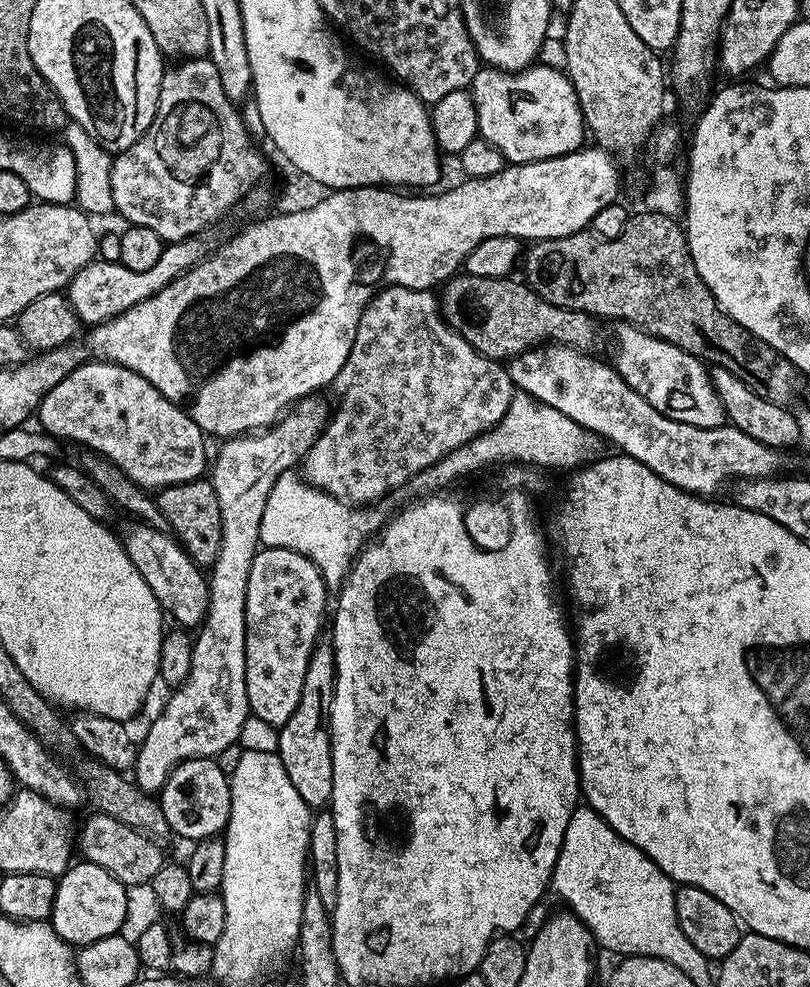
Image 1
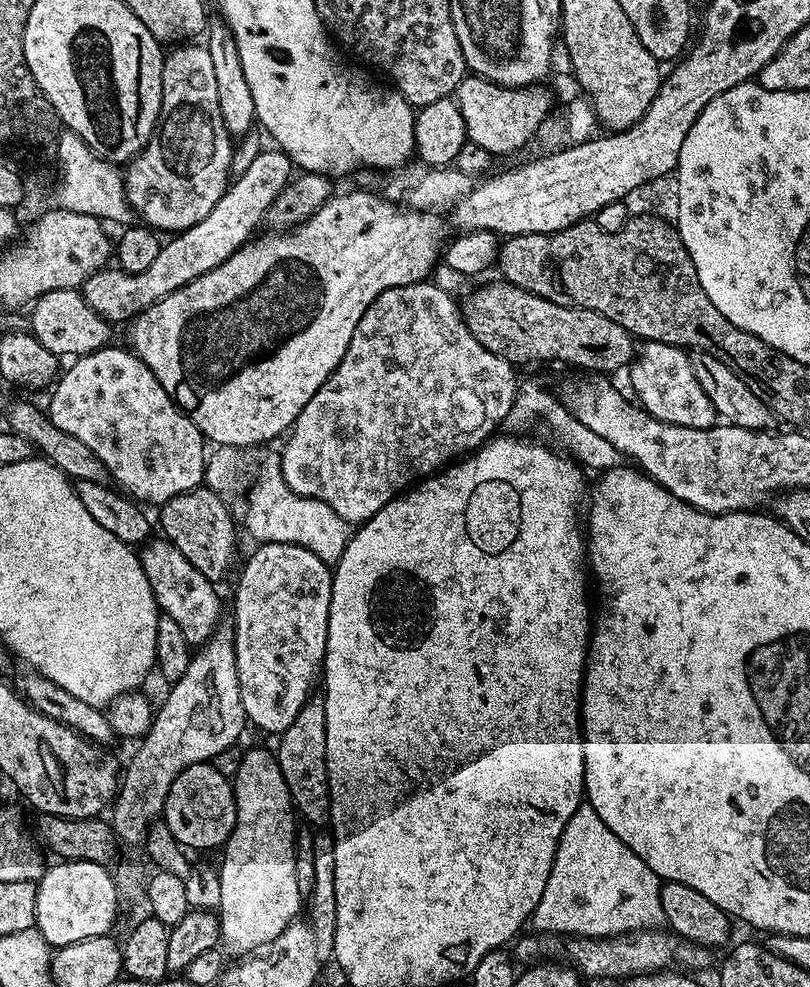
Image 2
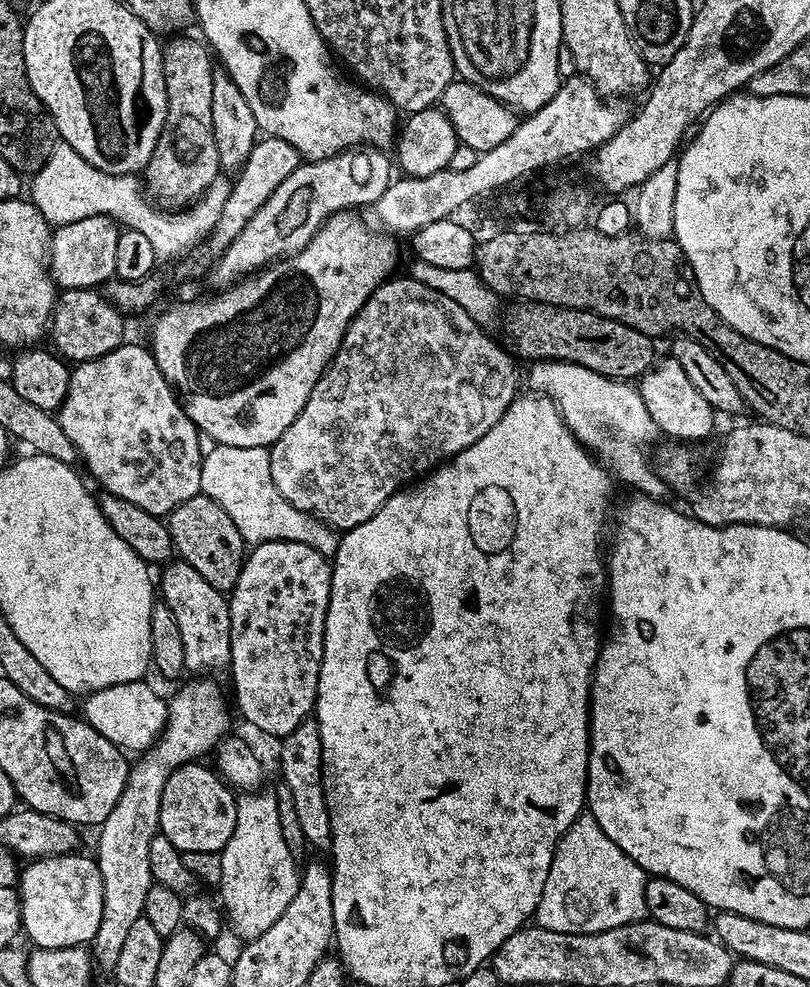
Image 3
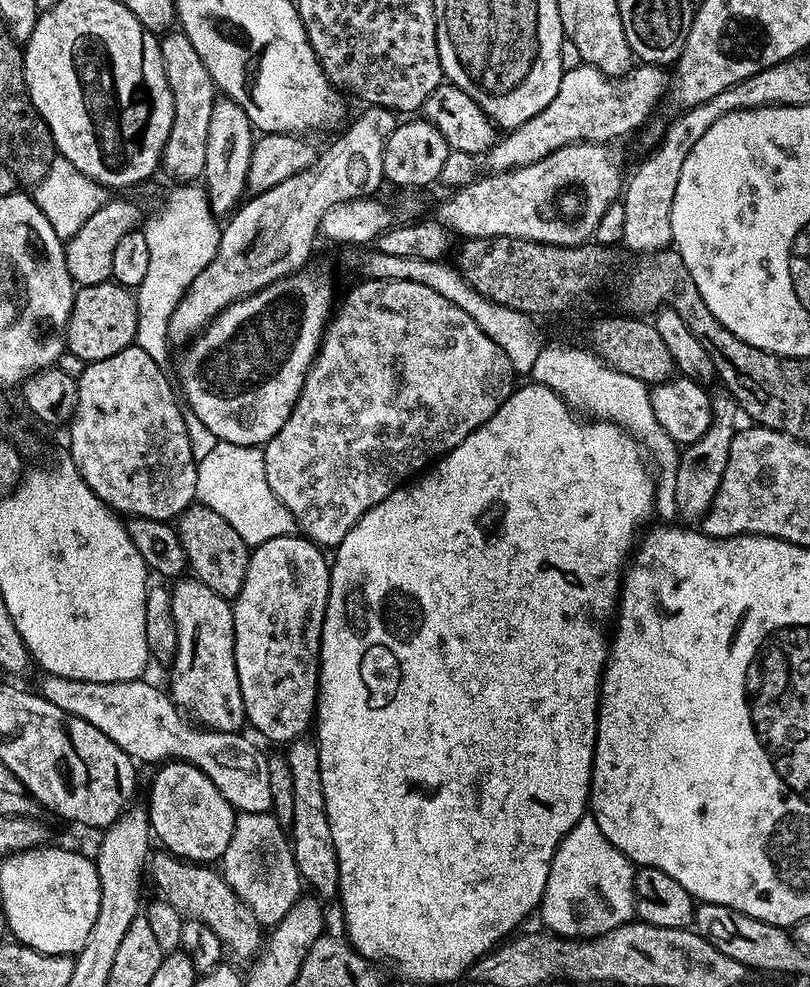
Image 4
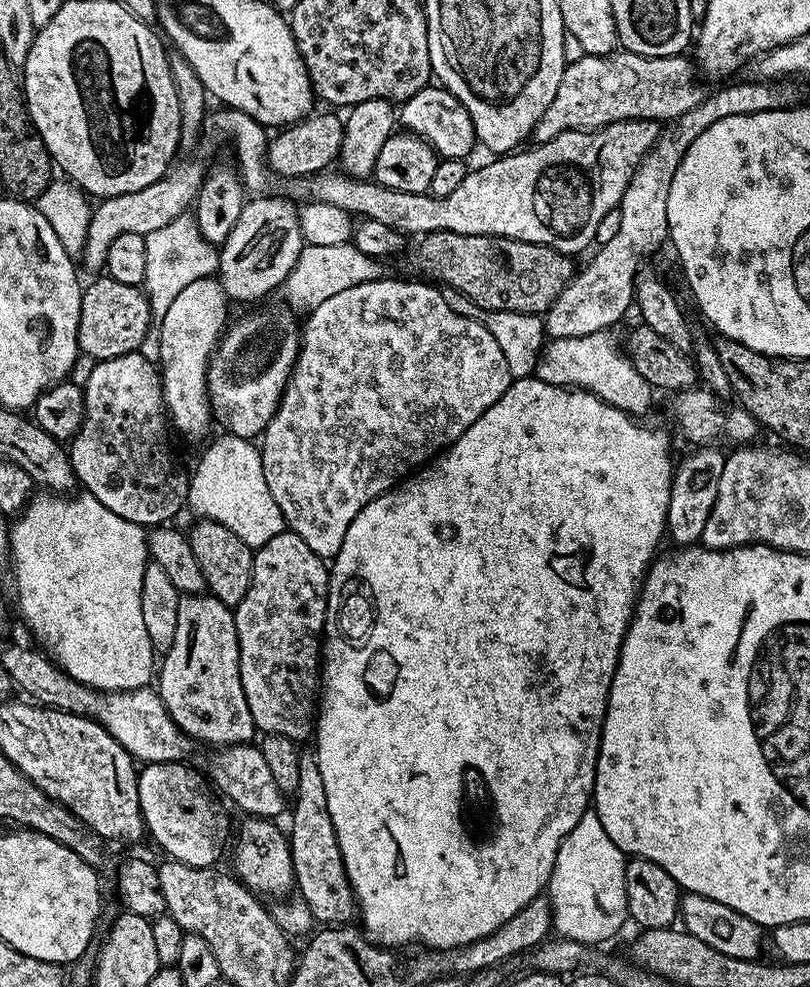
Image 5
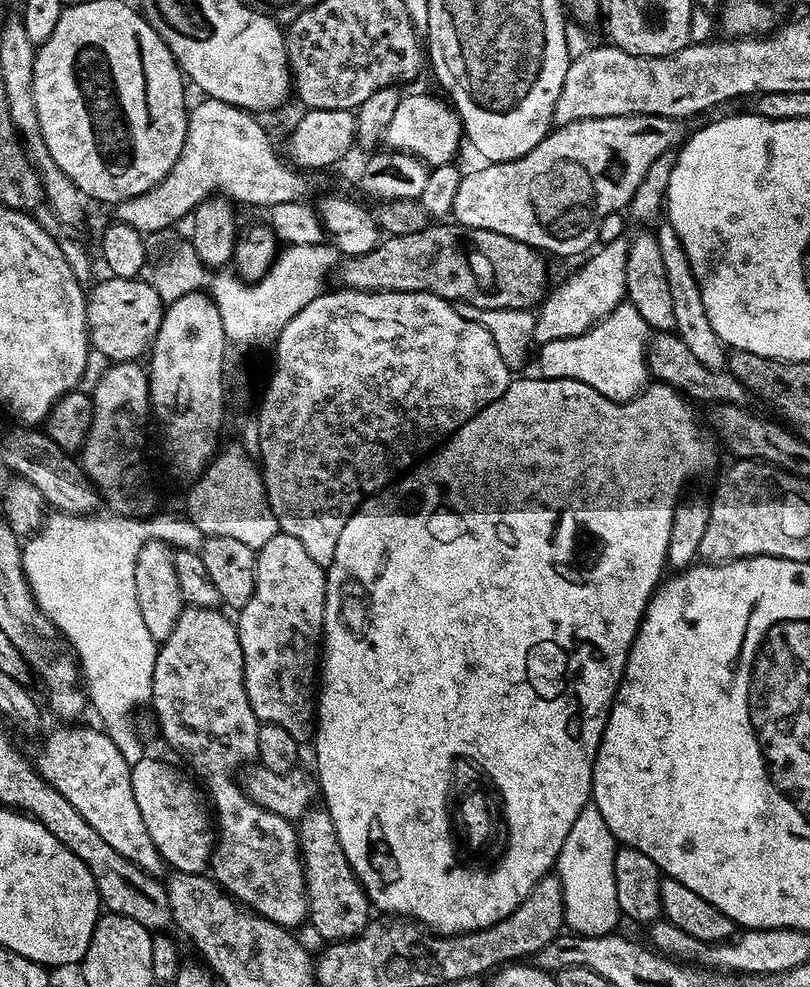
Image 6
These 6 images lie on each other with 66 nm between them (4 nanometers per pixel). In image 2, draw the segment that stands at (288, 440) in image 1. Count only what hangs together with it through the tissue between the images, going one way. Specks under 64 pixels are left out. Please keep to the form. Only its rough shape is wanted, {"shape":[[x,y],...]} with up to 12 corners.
{"shape":[[222,622],[167,689],[111,805],[143,845],[184,770],[246,729]]}

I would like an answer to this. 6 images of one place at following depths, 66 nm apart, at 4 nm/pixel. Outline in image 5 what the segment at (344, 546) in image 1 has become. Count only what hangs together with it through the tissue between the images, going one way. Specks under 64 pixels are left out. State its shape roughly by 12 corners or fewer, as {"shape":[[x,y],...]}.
{"shape":[[223,435],[187,507],[255,550],[285,531],[259,447]]}

